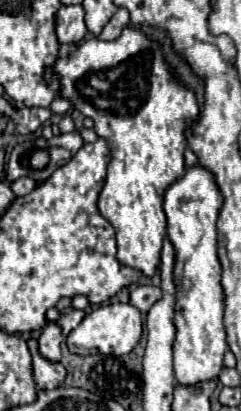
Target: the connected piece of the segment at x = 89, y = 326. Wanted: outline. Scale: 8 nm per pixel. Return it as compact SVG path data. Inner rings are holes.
M108 304L94 308L68 336L66 344L72 354L88 356L88 354L112 354L124 356L128 354L140 340L142 334L142 314L132 304Z

